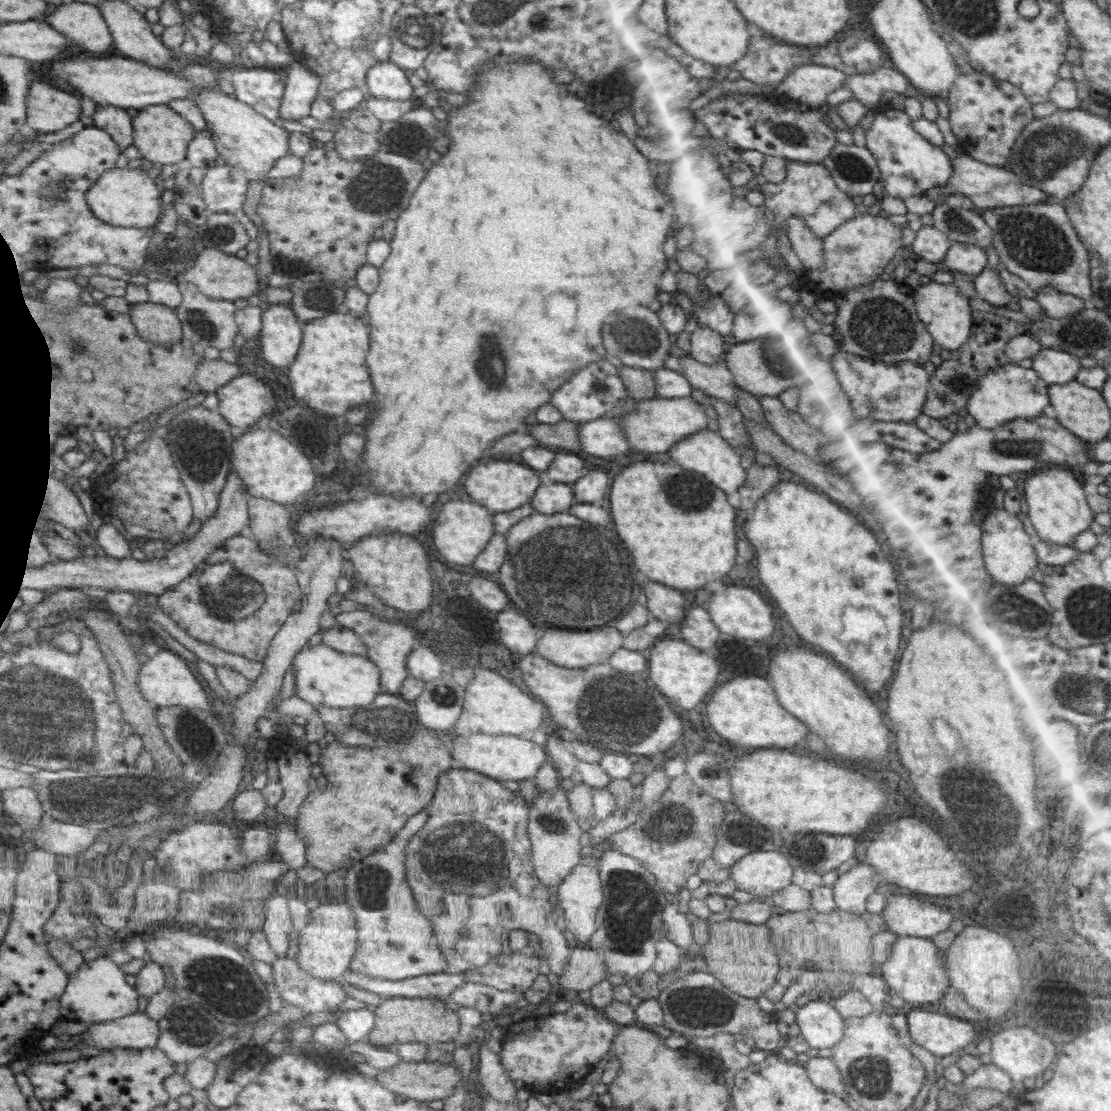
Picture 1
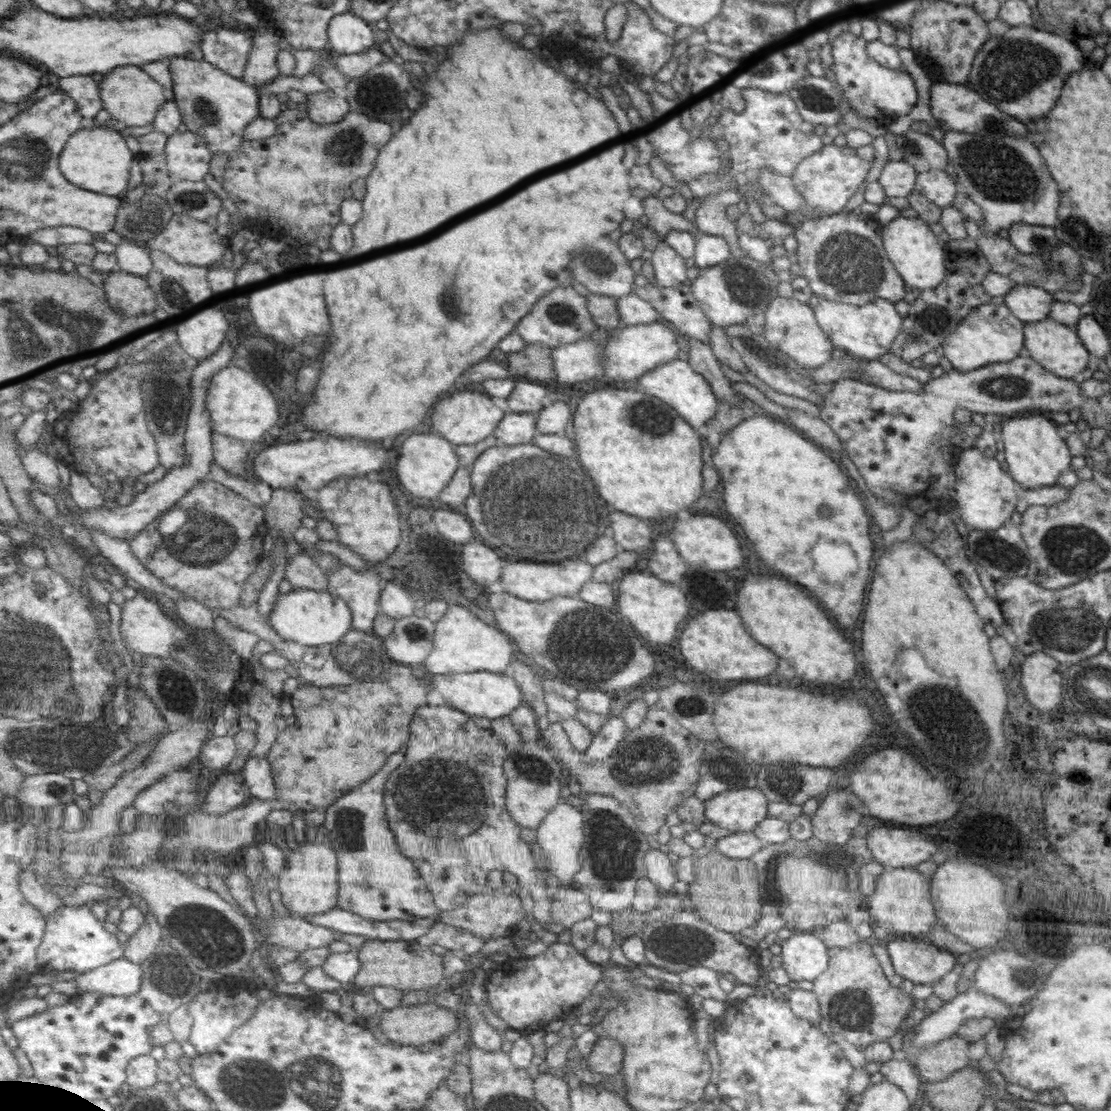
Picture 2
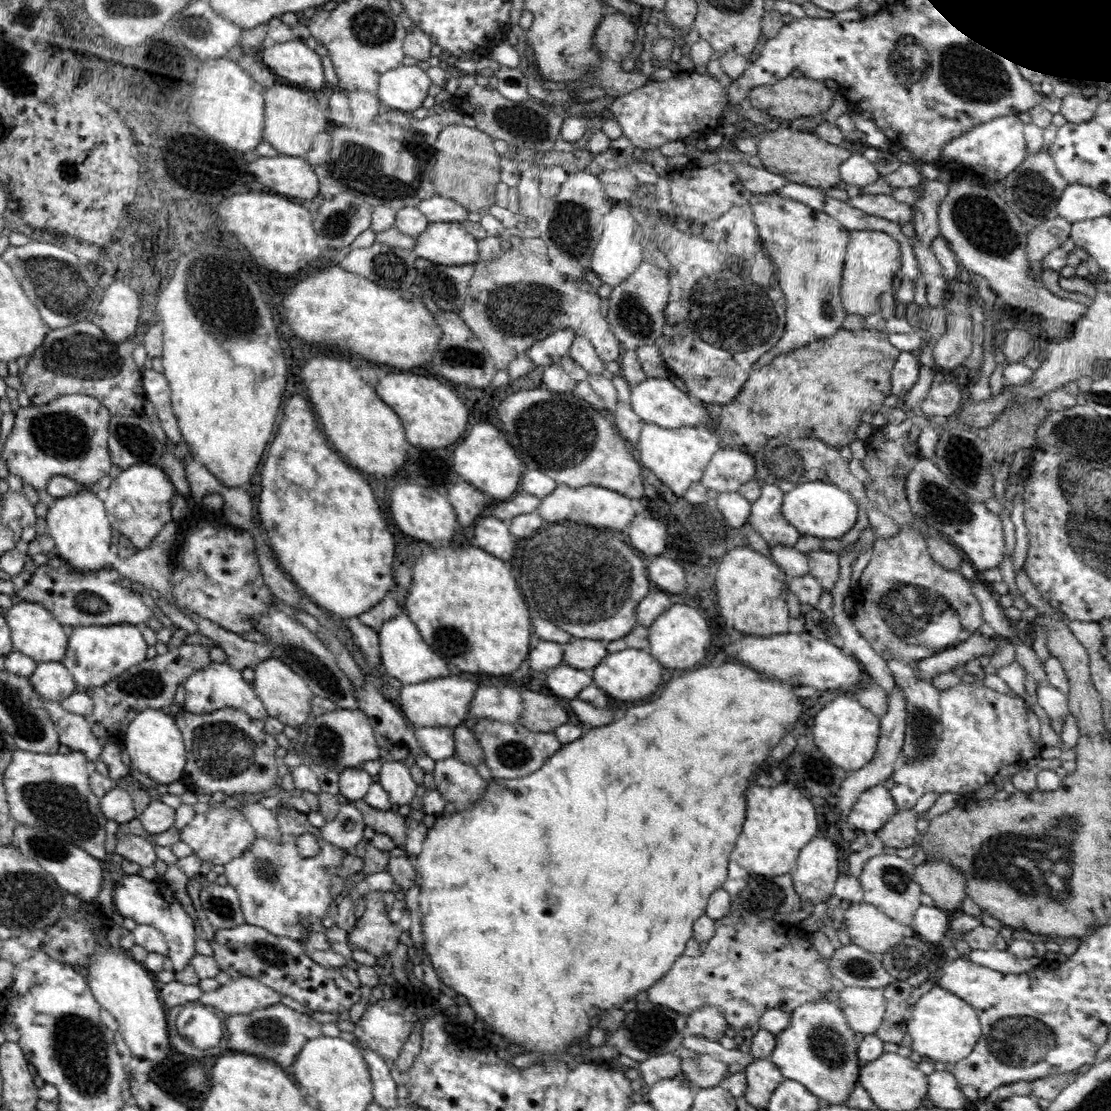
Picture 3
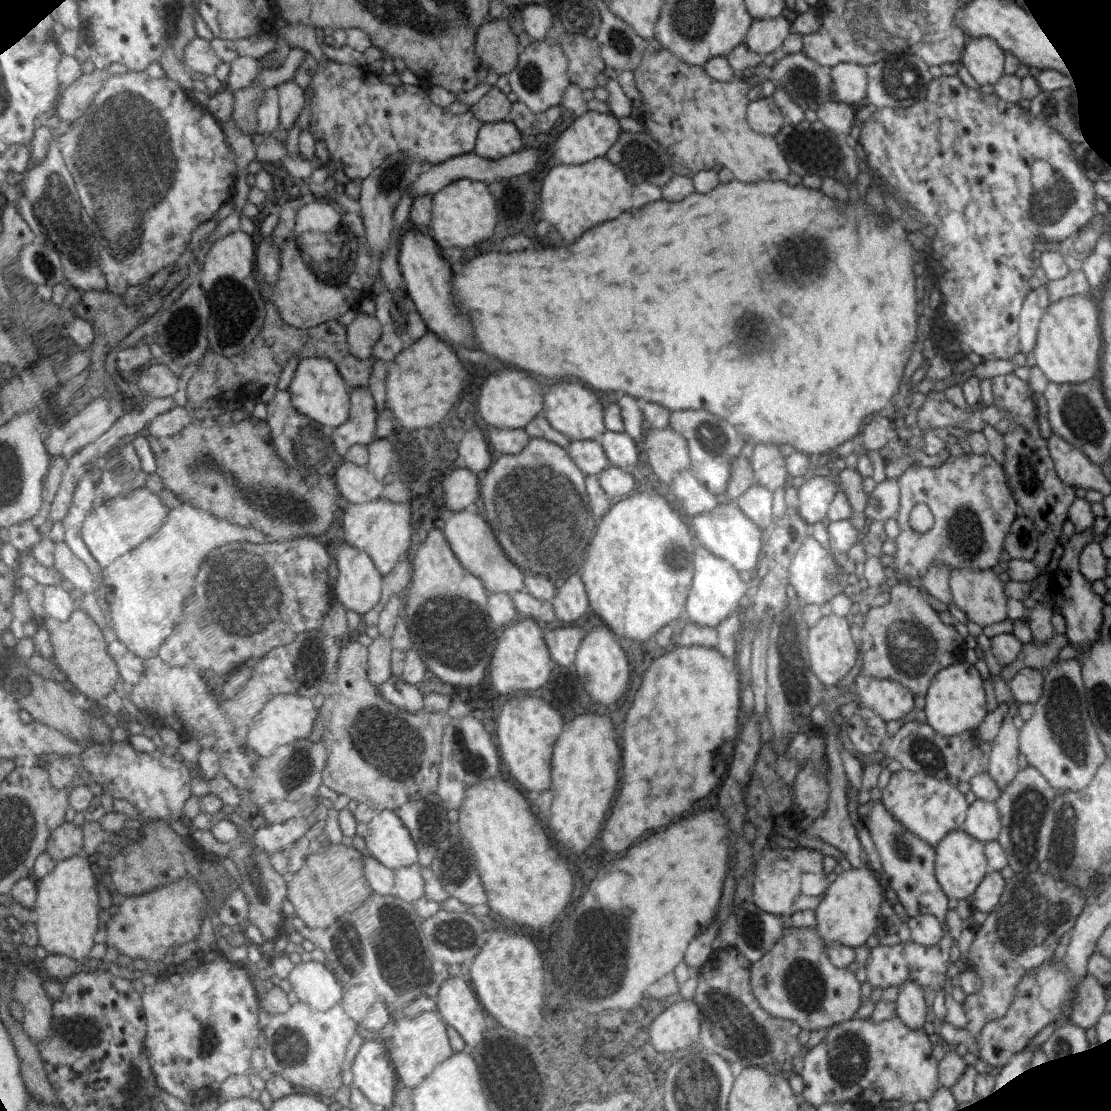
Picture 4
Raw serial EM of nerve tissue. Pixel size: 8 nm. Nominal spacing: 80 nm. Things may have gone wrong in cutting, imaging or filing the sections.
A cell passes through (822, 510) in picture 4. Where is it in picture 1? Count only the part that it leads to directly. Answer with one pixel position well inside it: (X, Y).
(706, 346)

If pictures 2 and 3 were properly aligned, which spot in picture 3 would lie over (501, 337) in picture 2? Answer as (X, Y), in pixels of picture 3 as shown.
(578, 744)

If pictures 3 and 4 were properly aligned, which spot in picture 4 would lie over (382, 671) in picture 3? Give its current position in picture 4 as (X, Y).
(743, 588)

